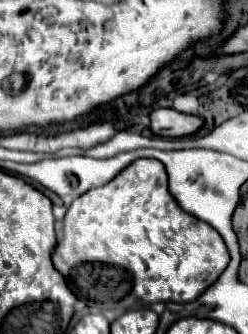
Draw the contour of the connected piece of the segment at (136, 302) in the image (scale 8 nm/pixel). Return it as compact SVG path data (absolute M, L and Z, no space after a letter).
M149 158L135 160L109 184L73 200L67 208L63 230L65 238L53 252L53 264L65 276L69 290L83 302L119 302L123 308L151 306L155 302L191 302L221 276L231 260L219 232L179 208L167 188L165 166Z

